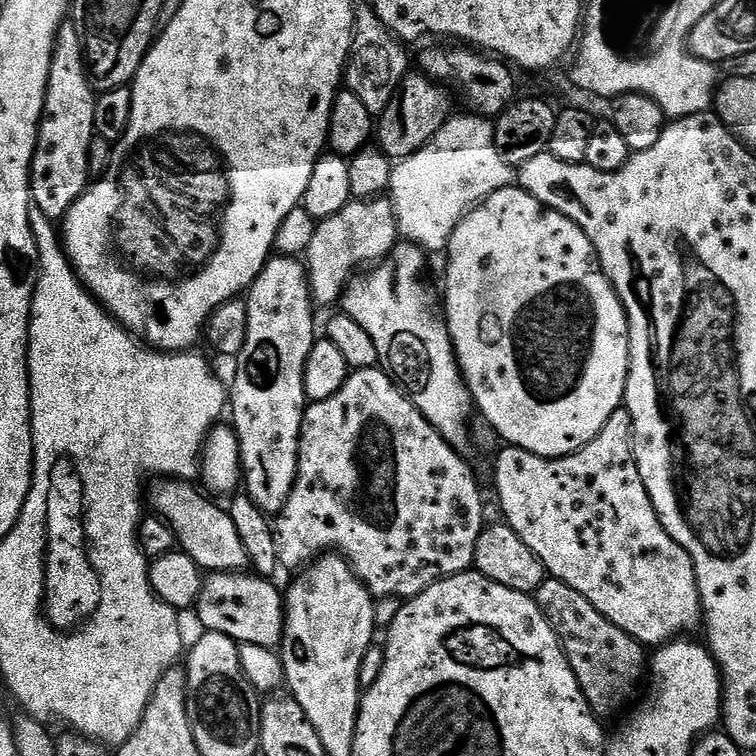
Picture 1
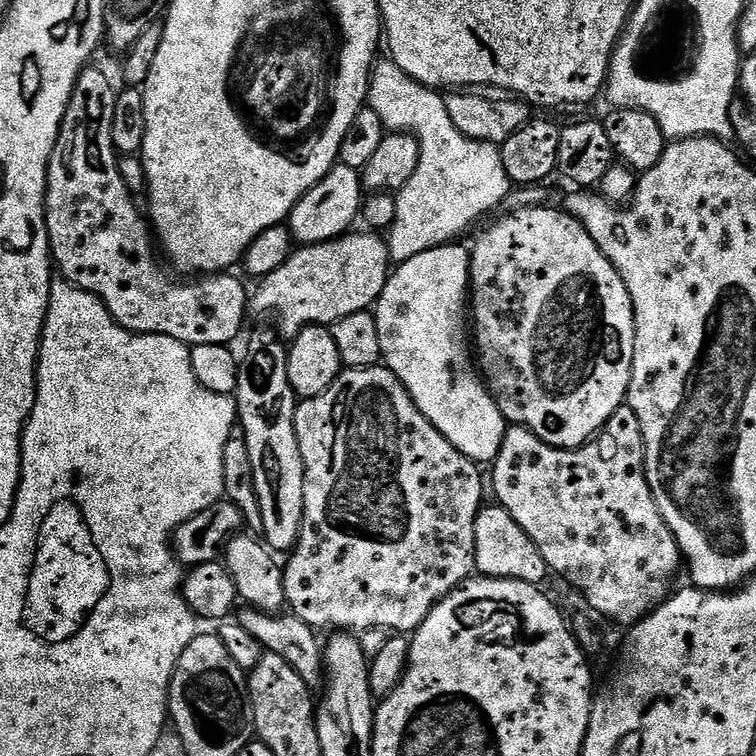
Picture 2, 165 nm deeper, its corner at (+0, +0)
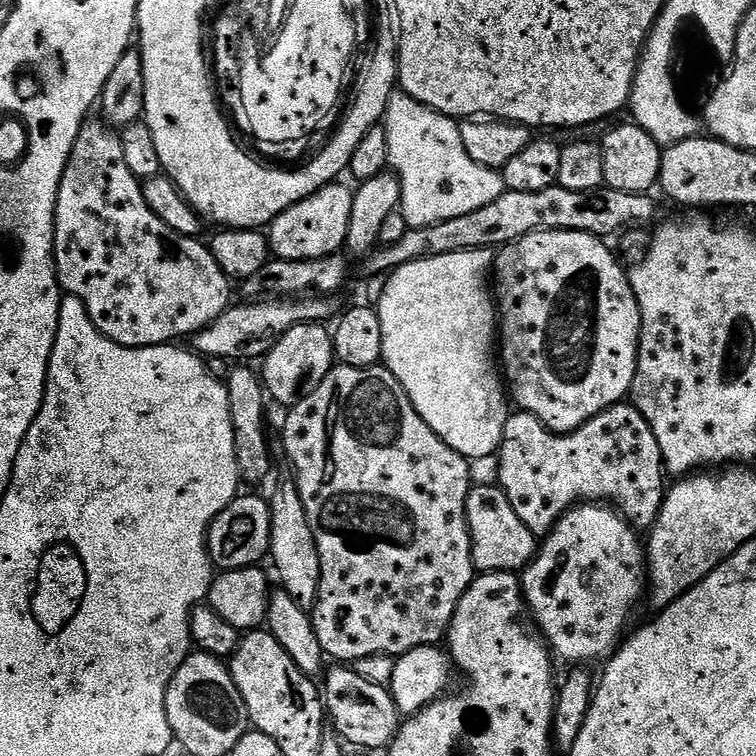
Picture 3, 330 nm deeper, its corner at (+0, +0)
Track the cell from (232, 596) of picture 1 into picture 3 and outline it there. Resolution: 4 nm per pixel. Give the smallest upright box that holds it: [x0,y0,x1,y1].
[322,666,402,749]

